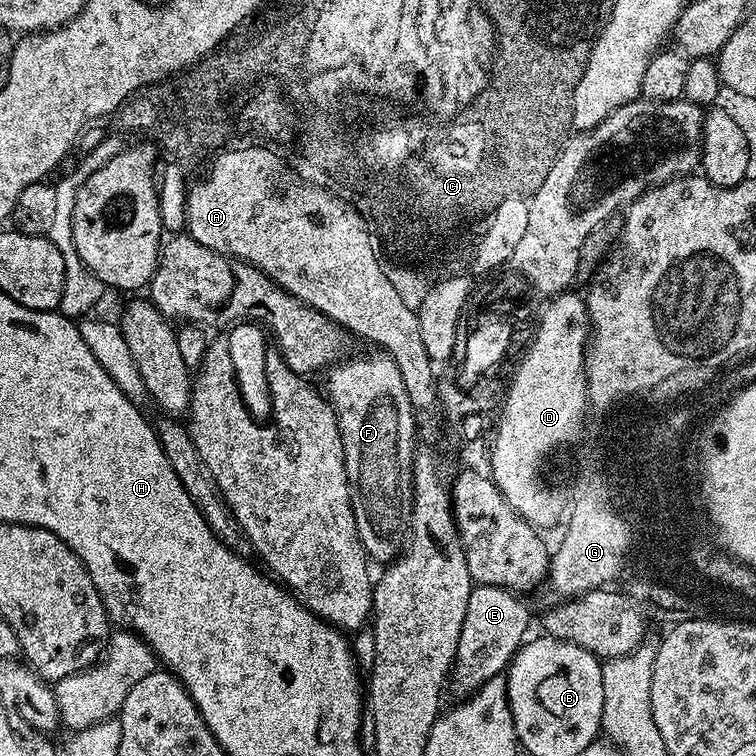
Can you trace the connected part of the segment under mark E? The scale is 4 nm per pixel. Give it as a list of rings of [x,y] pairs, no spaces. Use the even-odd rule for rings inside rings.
[[[477,585],[473,589],[448,682],[449,691],[460,696],[456,698],[470,696],[490,678],[501,675],[520,651],[530,624],[530,610],[523,600],[506,588]]]

